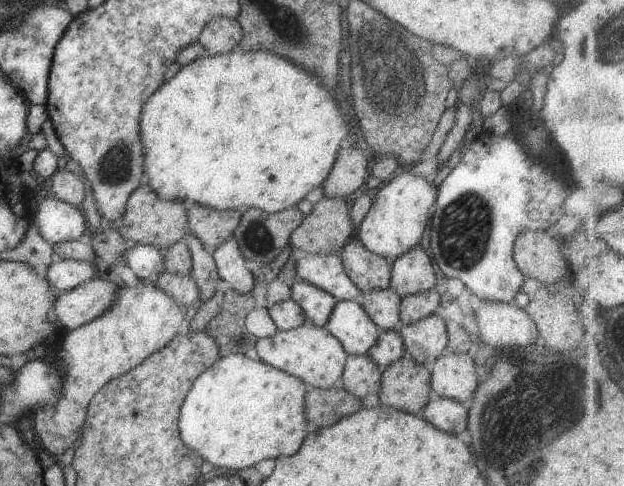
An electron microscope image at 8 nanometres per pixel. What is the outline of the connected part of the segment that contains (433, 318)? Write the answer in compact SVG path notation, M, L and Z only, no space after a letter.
M437 314L428 315L409 325L399 326L405 354L417 363L430 365L444 353L447 332L444 318Z

